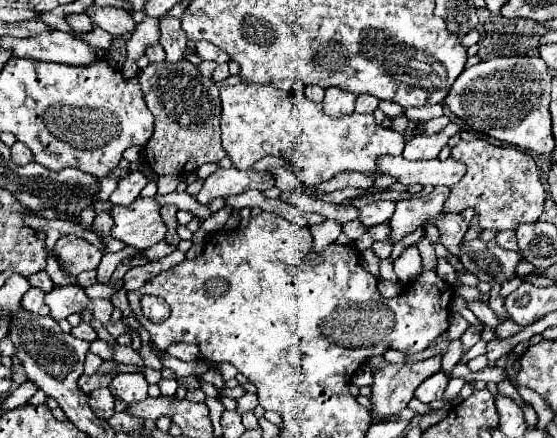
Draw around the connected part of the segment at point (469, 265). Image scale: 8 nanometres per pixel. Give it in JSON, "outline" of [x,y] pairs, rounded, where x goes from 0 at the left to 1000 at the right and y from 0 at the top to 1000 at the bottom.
{"outline":[[[851,546],[826,559],[829,605],[862,642],[901,646],[926,632],[926,605],[934,591],[934,578],[908,573],[890,550],[869,555],[865,546]]]}

